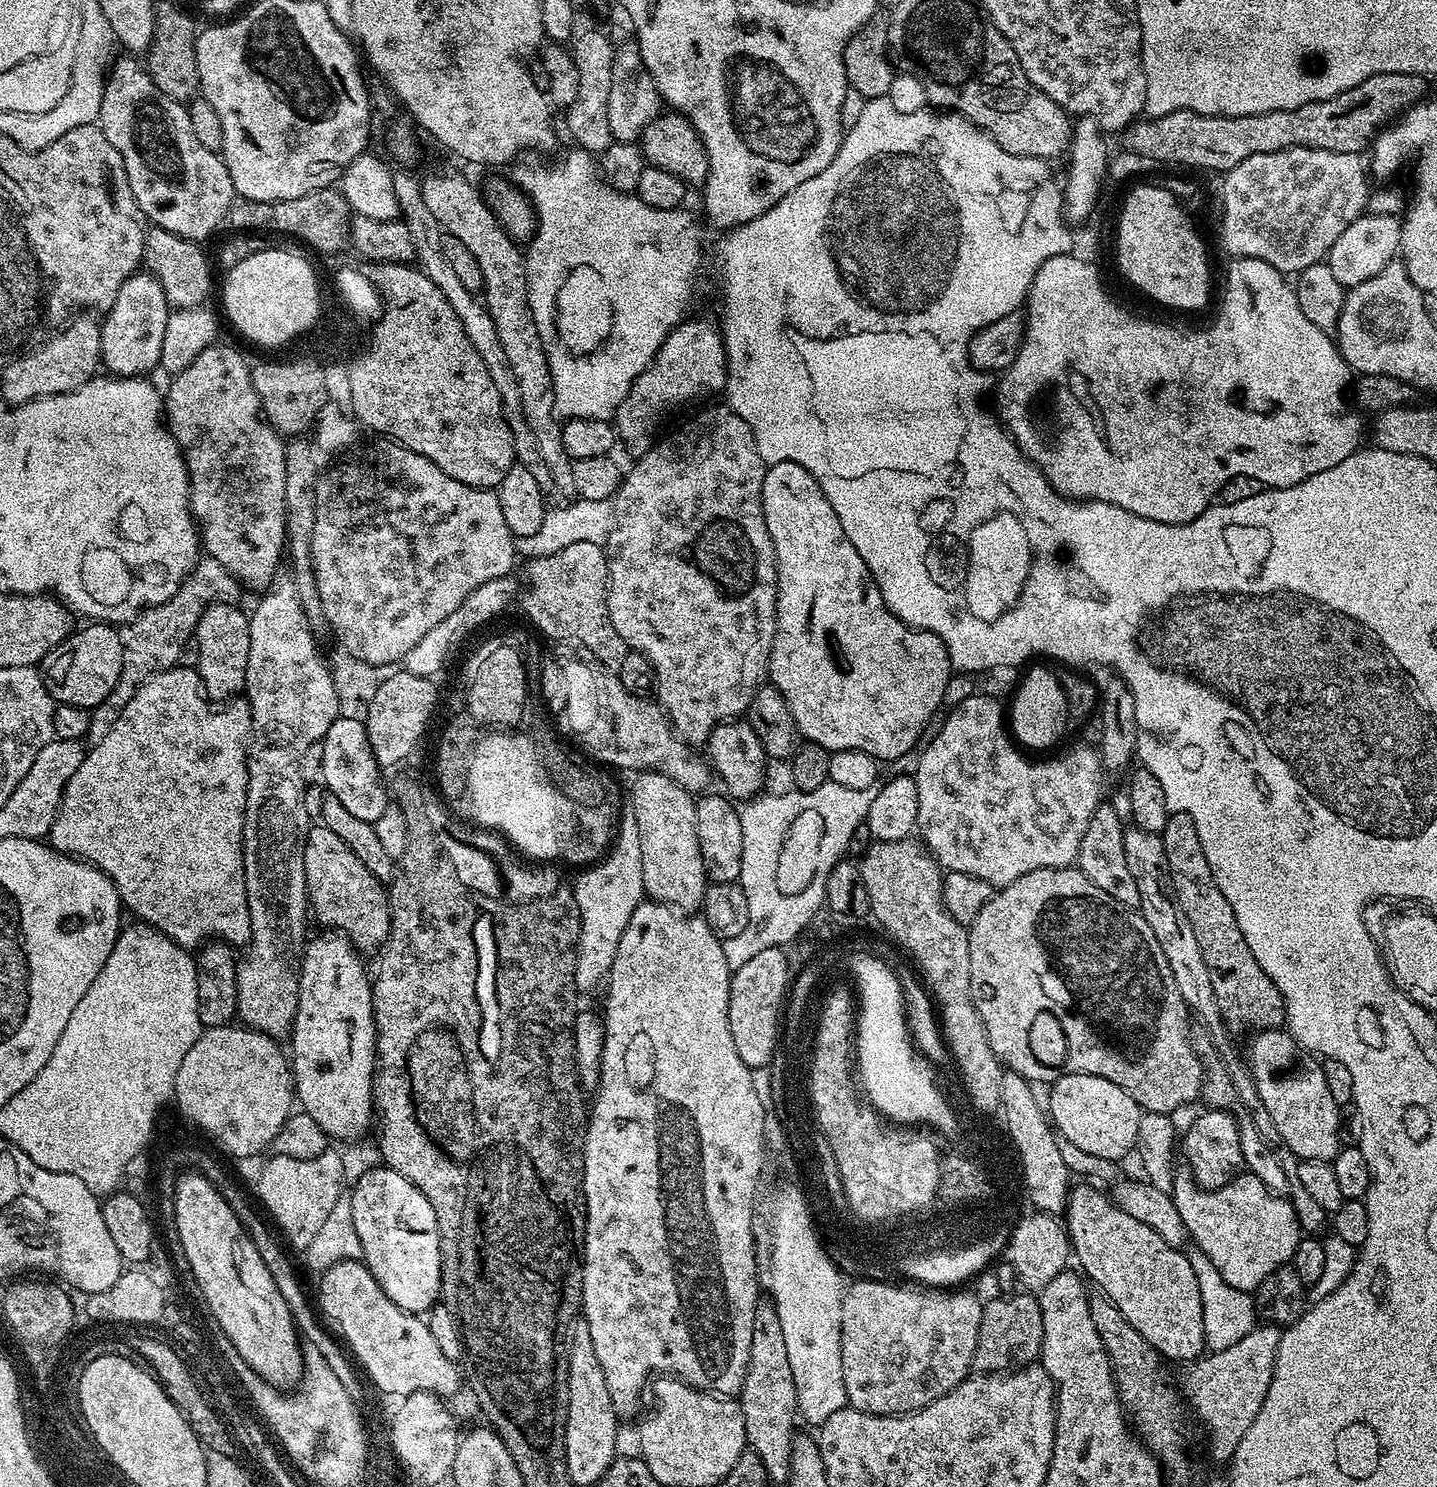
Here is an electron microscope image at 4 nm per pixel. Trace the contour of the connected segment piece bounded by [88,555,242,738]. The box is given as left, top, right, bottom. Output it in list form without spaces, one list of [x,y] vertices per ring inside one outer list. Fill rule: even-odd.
[[[205,555],[196,561],[196,566],[188,577],[182,582],[182,586],[178,590],[178,594],[174,594],[174,598],[170,598],[166,602],[162,602],[153,608],[145,608],[143,612],[139,612],[132,620],[126,624],[119,625],[118,631],[120,641],[122,642],[122,674],[118,678],[118,682],[114,686],[114,690],[110,690],[110,694],[106,694],[106,698],[102,698],[102,702],[97,708],[91,709],[92,717],[90,718],[90,727],[88,727],[88,736],[99,738],[110,734],[110,726],[114,726],[114,722],[118,722],[118,714],[122,714],[122,710],[126,710],[126,702],[130,702],[130,698],[134,698],[137,688],[148,679],[149,676],[165,672],[167,668],[175,668],[181,663],[180,655],[184,652],[184,647],[189,647],[190,641],[193,639],[198,622],[202,618],[202,614],[214,603],[232,604],[242,593],[242,585],[224,569],[222,562],[218,562],[213,556]]]

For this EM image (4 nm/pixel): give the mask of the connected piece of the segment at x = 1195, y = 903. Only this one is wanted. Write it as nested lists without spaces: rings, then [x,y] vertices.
[[[1188,812],[1171,813],[1162,835],[1166,862],[1170,862],[1172,892],[1182,914],[1186,914],[1186,922],[1190,922],[1190,930],[1194,930],[1206,970],[1210,970],[1210,983],[1214,986],[1220,1019],[1232,1034],[1280,1028],[1286,1020],[1282,994],[1278,986],[1274,986],[1270,974],[1258,966],[1258,958],[1250,954],[1250,946],[1246,946],[1246,938],[1242,938],[1238,918],[1234,918],[1234,910],[1230,910],[1226,894],[1218,890],[1218,882],[1214,882],[1214,874],[1210,874],[1210,862],[1206,862],[1202,842],[1198,842],[1198,830],[1194,830],[1194,818],[1190,818]]]

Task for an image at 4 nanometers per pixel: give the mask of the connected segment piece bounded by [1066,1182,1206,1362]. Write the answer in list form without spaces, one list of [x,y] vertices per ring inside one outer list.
[[[1088,1182],[1077,1184],[1080,1185],[1068,1193],[1066,1229],[1074,1260],[1084,1267],[1083,1275],[1088,1275],[1095,1287],[1122,1310],[1122,1318],[1165,1361],[1195,1361],[1206,1345],[1198,1278],[1194,1278],[1194,1266],[1190,1266],[1187,1255],[1180,1248],[1162,1242],[1138,1218],[1130,1218],[1107,1191],[1099,1192],[1096,1189],[1099,1187]]]

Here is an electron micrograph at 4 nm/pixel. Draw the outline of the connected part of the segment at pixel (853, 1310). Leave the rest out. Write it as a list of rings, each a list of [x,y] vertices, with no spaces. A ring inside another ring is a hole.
[[[857,1279],[847,1285],[840,1298],[842,1378],[846,1382],[848,1404],[859,1412],[875,1416],[904,1416],[908,1412],[919,1412],[930,1402],[953,1392],[969,1375],[974,1350],[978,1346],[984,1304],[974,1293],[898,1283]]]

